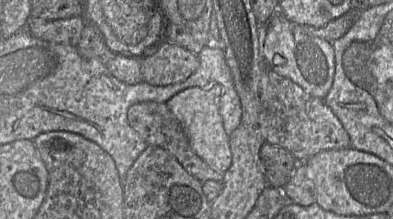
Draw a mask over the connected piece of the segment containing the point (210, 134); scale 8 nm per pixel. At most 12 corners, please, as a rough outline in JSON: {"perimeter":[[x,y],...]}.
{"perimeter":[[220,85],[191,87],[166,105],[194,153],[213,170],[231,165],[218,108]]}

